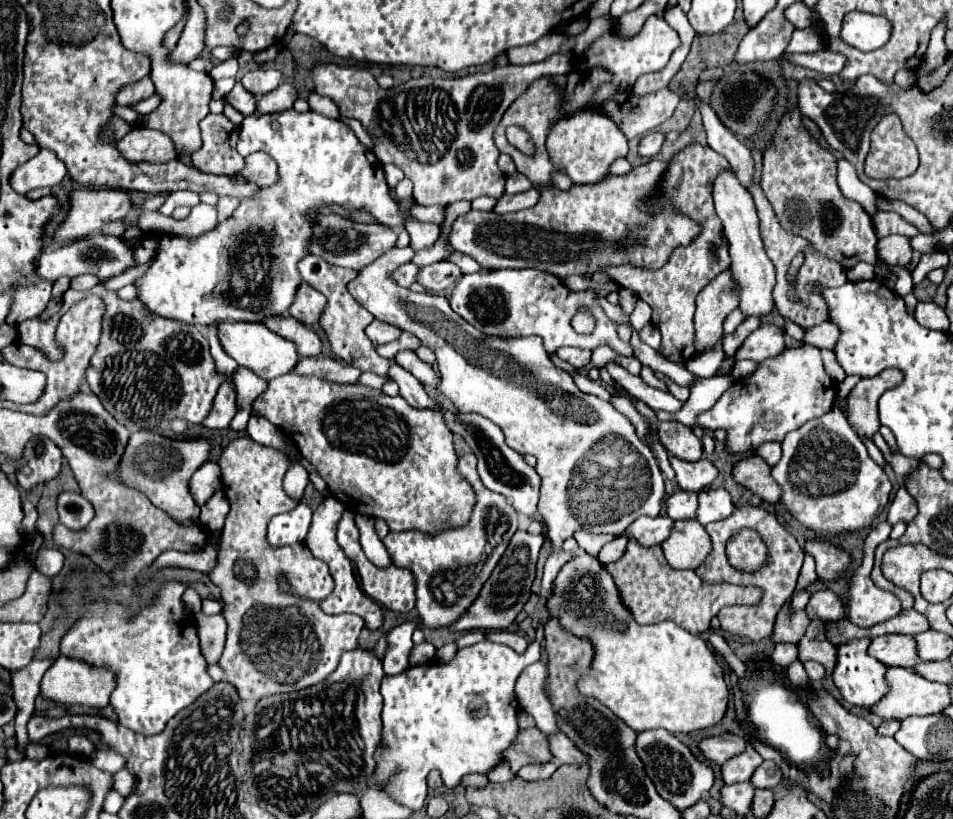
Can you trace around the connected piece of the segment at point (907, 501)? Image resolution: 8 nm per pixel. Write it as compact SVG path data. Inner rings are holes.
M901 486L901 488L897 490L895 500L891 502L891 508L889 508L889 522L891 522L891 524L895 524L895 522L899 522L899 520L909 522L909 520L913 520L915 514L917 514L917 504L915 504L915 500L911 498L911 494Z

